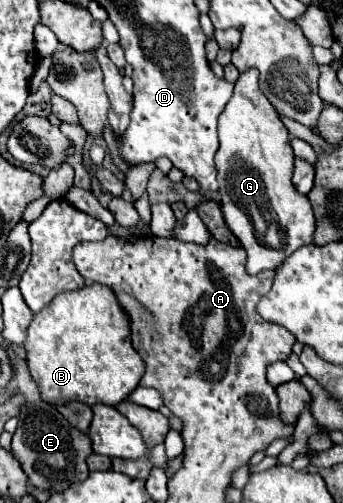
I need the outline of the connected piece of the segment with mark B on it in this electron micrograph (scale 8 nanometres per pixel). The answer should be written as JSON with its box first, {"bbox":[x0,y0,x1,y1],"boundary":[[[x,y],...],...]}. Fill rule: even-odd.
{"bbox":[24,284,144,406],"boundary":[[[86,284],[80,290],[60,292],[54,296],[54,300],[42,312],[34,314],[24,348],[28,352],[26,360],[30,374],[38,384],[42,398],[56,406],[72,400],[84,402],[88,406],[94,406],[98,402],[116,406],[138,386],[140,378],[144,376],[144,360],[132,348],[130,340],[130,318],[126,312],[122,312],[114,290],[106,288],[104,284]]]}

